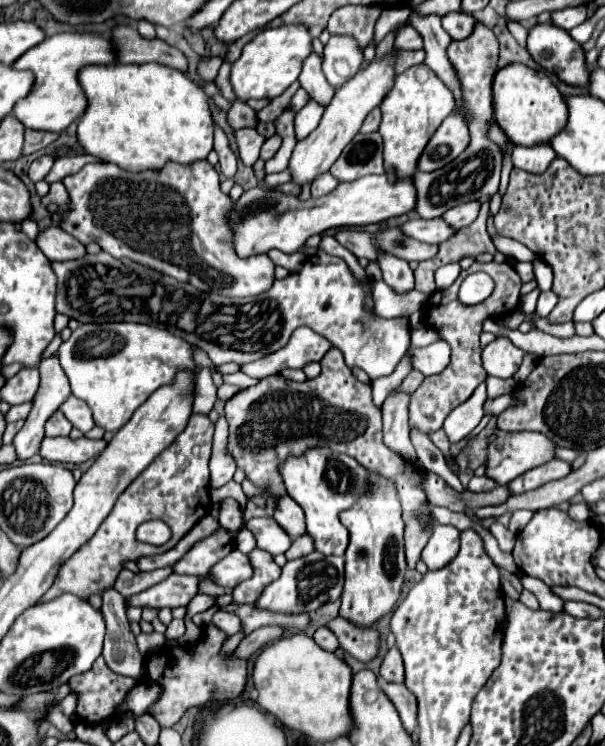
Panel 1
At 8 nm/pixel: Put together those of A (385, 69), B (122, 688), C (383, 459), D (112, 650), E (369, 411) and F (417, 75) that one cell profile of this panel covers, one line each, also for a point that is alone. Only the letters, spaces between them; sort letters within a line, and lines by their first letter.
A
B
C E
D
F

